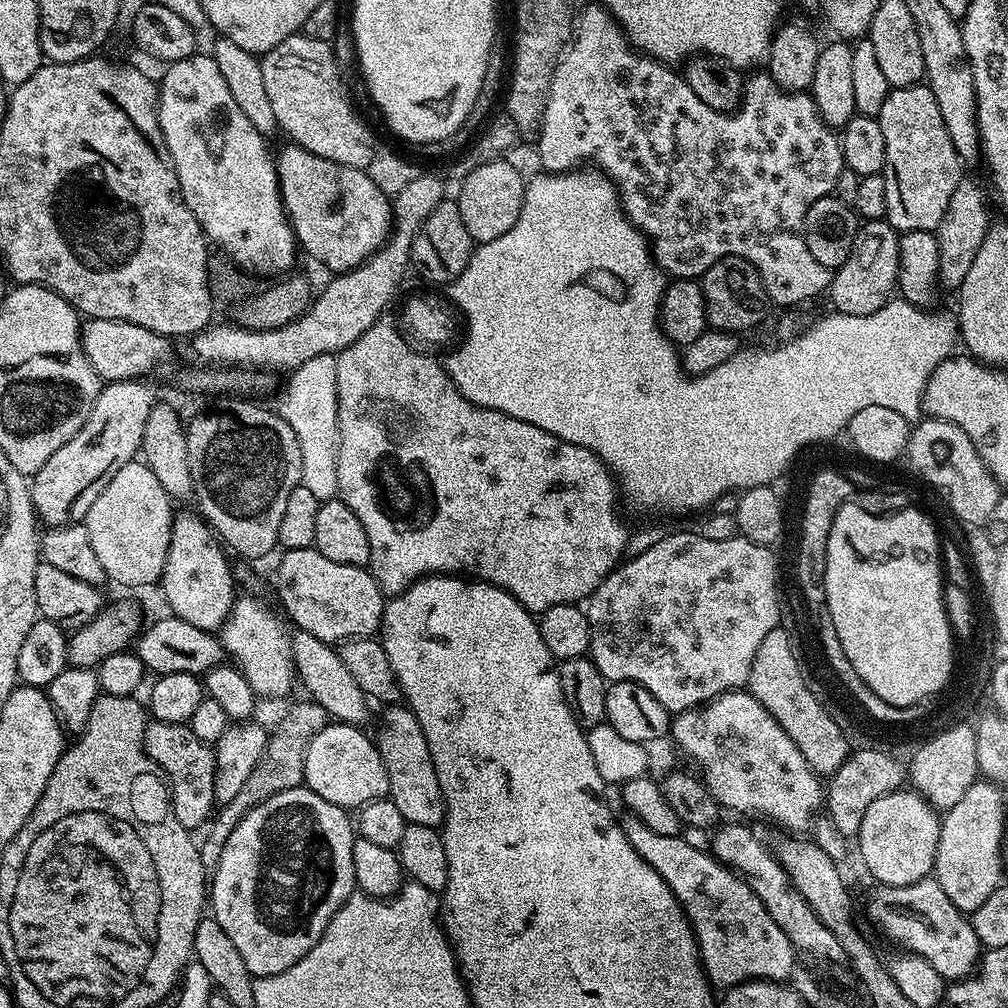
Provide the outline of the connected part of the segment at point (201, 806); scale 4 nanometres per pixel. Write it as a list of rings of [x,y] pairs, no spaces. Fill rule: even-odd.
[[[149,719],[144,731],[144,749],[168,781],[174,818],[178,818],[178,822],[182,822],[186,829],[203,829],[217,807],[214,794],[216,754],[213,745],[202,742],[202,738],[198,738],[198,734],[194,734],[187,724]]]

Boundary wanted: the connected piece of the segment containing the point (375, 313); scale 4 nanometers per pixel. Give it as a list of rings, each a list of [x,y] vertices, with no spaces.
[[[421,174],[392,200],[393,222],[383,246],[368,257],[363,264],[331,277],[324,293],[313,299],[304,315],[281,328],[255,332],[235,323],[213,323],[202,332],[191,337],[192,352],[201,356],[201,361],[212,366],[231,366],[245,370],[267,370],[269,373],[291,373],[302,362],[310,362],[318,354],[335,354],[350,342],[354,342],[374,326],[374,322],[385,312],[401,291],[404,275],[410,272],[414,238],[422,222],[430,216],[430,210],[446,199],[445,181],[439,176]]]

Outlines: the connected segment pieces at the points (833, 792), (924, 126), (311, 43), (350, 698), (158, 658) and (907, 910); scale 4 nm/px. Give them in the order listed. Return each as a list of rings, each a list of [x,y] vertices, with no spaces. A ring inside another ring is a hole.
[[[860,746],[837,772],[831,773],[826,784],[826,813],[831,827],[842,835],[855,838],[860,833],[866,809],[882,794],[890,794],[905,787],[910,768],[903,759],[888,759],[883,747]]]
[[[924,82],[911,84],[905,88],[891,89],[886,102],[882,102],[882,110],[878,119],[882,126],[882,139],[886,141],[886,162],[884,163],[882,173],[886,182],[886,210],[888,211],[886,219],[896,229],[897,233],[900,234],[913,232],[914,230],[931,232],[942,222],[942,214],[946,214],[946,206],[950,206],[950,197],[954,194],[954,190],[958,190],[958,186],[962,182],[962,176],[960,176],[962,161],[958,153],[954,150],[954,142],[950,142],[950,134],[946,134],[946,122],[942,122],[942,110],[938,110],[938,98],[934,98],[934,94],[928,88],[927,83]]]
[[[303,34],[286,38],[274,50],[263,53],[260,61],[262,79],[266,85],[266,95],[274,109],[279,131],[288,135],[291,143],[310,150],[310,154],[318,154],[318,158],[326,158],[335,164],[362,168],[370,166],[378,140],[372,137],[372,132],[360,121],[358,113],[352,109],[348,96],[344,93],[344,84],[340,68],[336,65],[336,54],[333,45],[327,40],[315,40]]]
[[[296,630],[291,633],[292,660],[295,664],[295,675],[299,683],[304,683],[304,688],[309,697],[315,703],[322,705],[328,711],[329,717],[333,721],[341,724],[363,725],[364,719],[368,716],[369,697],[354,682],[354,677],[346,671],[346,666],[342,666],[342,658],[335,647],[329,646],[314,634]]]
[[[165,614],[161,620],[147,625],[137,636],[134,645],[136,657],[143,662],[149,673],[165,676],[166,674],[190,674],[203,677],[205,672],[225,663],[225,648],[219,635],[202,630],[198,626],[190,626],[182,618]]]
[[[934,878],[910,886],[880,886],[868,900],[868,916],[905,952],[921,956],[945,981],[972,975],[982,955],[982,945],[972,929],[972,921],[946,898],[946,890]]]

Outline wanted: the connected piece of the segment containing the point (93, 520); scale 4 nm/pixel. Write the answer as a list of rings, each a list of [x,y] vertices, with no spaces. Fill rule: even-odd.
[[[139,459],[130,461],[126,466],[122,466],[122,470],[118,470],[118,474],[114,474],[114,478],[110,478],[110,482],[106,482],[106,490],[102,490],[102,494],[98,494],[98,498],[94,498],[94,506],[90,506],[90,510],[83,518],[83,526],[90,534],[90,546],[94,546],[94,554],[98,554],[98,562],[102,562],[102,570],[105,577],[109,581],[117,580],[120,584],[125,584],[128,588],[140,588],[143,584],[152,584],[161,579],[166,566],[166,554],[170,550],[170,542],[172,541],[172,522],[174,519],[174,501],[172,497],[166,494],[166,490],[162,490],[162,482],[158,482],[154,470],[150,470],[147,463],[141,462]]]

